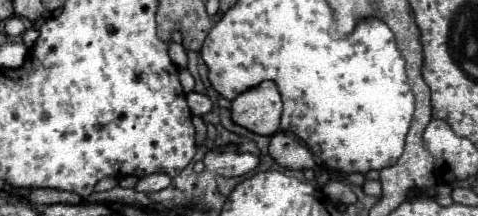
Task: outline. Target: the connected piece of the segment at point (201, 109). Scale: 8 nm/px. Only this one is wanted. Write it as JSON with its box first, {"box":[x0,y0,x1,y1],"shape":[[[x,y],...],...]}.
{"box":[186,93,212,115],"shape":[[[188,93],[186,95],[186,101],[188,101],[188,107],[194,115],[206,115],[210,109],[212,109],[212,103],[206,95],[200,95],[200,93]]]}

